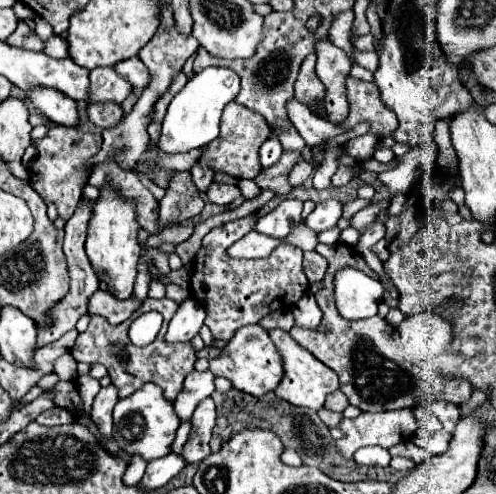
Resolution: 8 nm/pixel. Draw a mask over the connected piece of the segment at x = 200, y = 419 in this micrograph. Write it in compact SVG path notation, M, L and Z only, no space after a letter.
M208 397L200 401L200 405L196 407L192 415L192 431L182 451L182 457L188 463L198 463L210 455L210 439L212 439L214 421L216 421L216 407L214 407L214 401Z

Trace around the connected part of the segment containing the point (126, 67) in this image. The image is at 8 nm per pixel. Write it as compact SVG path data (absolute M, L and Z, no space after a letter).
M130 57L130 59L116 63L114 71L120 77L124 77L126 81L130 81L130 85L136 87L136 89L142 89L148 83L148 71L146 71L144 63L140 63L138 57Z

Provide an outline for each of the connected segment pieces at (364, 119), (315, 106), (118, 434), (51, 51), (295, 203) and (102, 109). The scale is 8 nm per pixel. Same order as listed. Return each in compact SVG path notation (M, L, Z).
M346 77L346 97L350 103L348 117L340 123L342 129L352 131L360 123L370 123L370 135L386 139L398 126L396 115L378 99L378 87L370 81Z
M308 55L300 67L300 75L296 79L296 99L306 105L314 115L328 119L324 99L326 99L326 85L316 75L316 55Z
M144 383L130 397L118 399L114 407L114 433L112 437L118 441L120 449L134 455L142 455L146 461L164 457L170 453L170 445L174 441L176 429L180 421L176 419L172 403L162 395L162 389L156 383Z
M54 35L54 37L48 39L44 53L50 55L50 57L54 57L54 59L66 59L68 57L68 43L62 37Z
M286 197L270 213L262 215L256 221L254 229L270 237L286 237L302 221L300 215L302 215L302 201Z
M92 103L86 107L86 113L88 113L88 121L102 129L112 127L124 115L122 107L116 103Z

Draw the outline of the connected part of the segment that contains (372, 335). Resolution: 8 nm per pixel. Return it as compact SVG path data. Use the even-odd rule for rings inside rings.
M318 243L316 251L326 257L328 269L322 279L322 289L316 293L316 303L322 309L322 325L320 329L306 329L306 327L292 327L290 335L298 345L308 349L314 357L318 357L326 367L336 371L340 377L340 391L348 397L352 405L362 411L386 411L386 409L402 409L402 407L418 407L432 399L446 399L455 405L460 405L470 399L472 383L464 377L451 378L446 383L439 376L432 365L433 359L418 359L412 355L400 339L398 327L407 317L398 308L391 308L385 317L370 317L362 321L346 321L338 315L334 307L332 295L332 277L338 267L352 265L364 271L370 277L378 277L376 271L368 267L368 263L356 253L354 247L346 243L336 245L322 245Z

